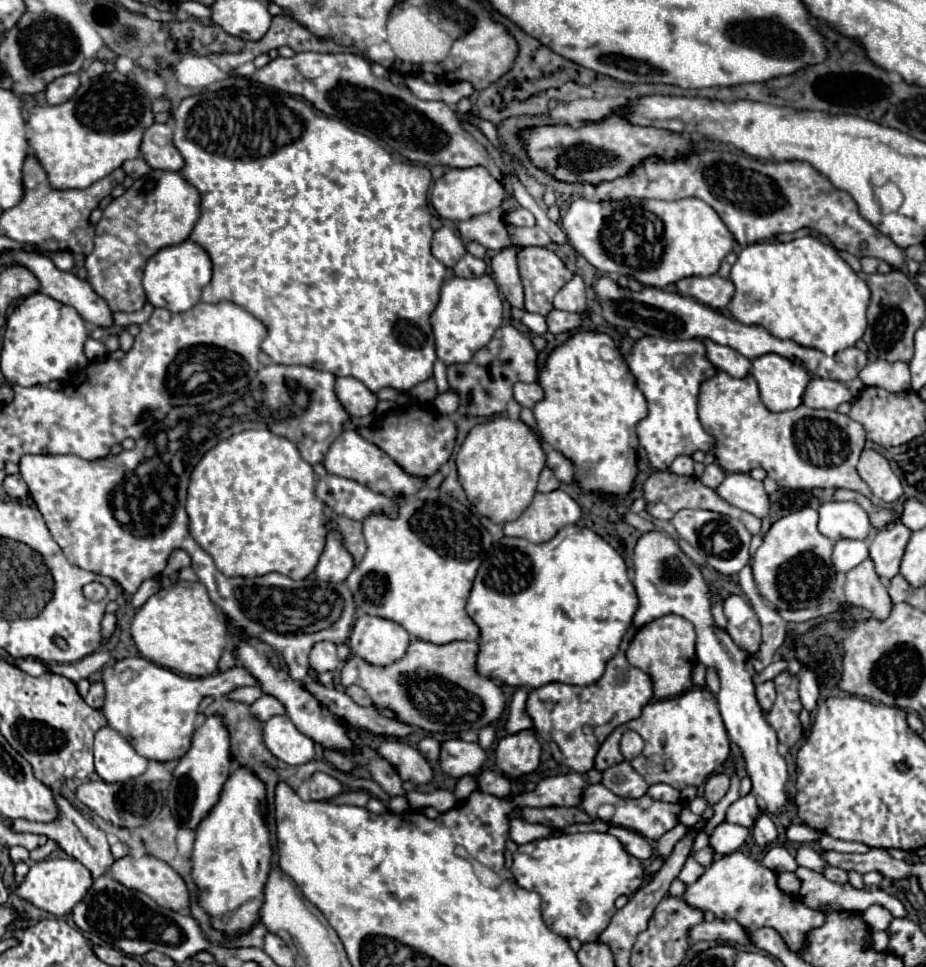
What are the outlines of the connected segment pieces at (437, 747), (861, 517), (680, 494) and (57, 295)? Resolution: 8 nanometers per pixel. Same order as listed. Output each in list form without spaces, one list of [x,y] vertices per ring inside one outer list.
[[[425,736],[421,742],[419,742],[419,750],[421,754],[427,758],[427,760],[437,760],[439,754],[441,754],[441,740],[433,738],[433,736]]]
[[[825,502],[819,508],[819,530],[833,542],[841,540],[841,538],[865,540],[865,536],[869,532],[869,516],[857,502]]]
[[[669,470],[665,472],[653,472],[647,482],[645,482],[645,498],[647,498],[647,510],[653,512],[653,518],[659,518],[659,520],[671,520],[679,510],[683,508],[705,508],[705,510],[711,510],[711,512],[719,512],[719,514],[725,514],[725,516],[731,516],[731,518],[737,518],[741,522],[745,522],[747,530],[751,534],[757,534],[761,530],[761,520],[755,518],[753,514],[749,512],[743,512],[743,510],[737,510],[735,506],[731,506],[729,502],[725,502],[713,488],[709,486],[703,486],[703,482],[695,476],[677,476]]]
[[[9,250],[9,252],[3,252],[1,254],[1,262],[3,264],[21,264],[21,266],[27,266],[29,270],[33,270],[33,274],[39,278],[39,282],[41,282],[41,292],[43,294],[47,294],[47,296],[51,296],[51,298],[55,298],[57,302],[61,302],[61,304],[67,304],[67,306],[73,306],[79,314],[81,314],[81,318],[85,320],[85,322],[91,322],[91,324],[95,324],[95,326],[99,326],[99,328],[109,328],[109,326],[113,326],[113,312],[111,312],[111,308],[109,308],[109,304],[91,288],[91,284],[87,282],[87,280],[79,280],[75,274],[71,274],[71,272],[63,272],[63,270],[59,270],[53,262],[51,262],[51,258],[47,258],[47,256],[43,256],[43,254],[35,254],[35,252],[21,252],[21,250]]]

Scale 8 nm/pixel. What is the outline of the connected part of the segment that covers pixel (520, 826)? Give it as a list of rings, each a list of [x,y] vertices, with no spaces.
[[[511,818],[509,824],[511,824],[513,842],[517,842],[517,844],[525,844],[525,842],[533,842],[533,840],[537,840],[537,838],[547,838],[547,836],[559,834],[559,832],[549,830],[547,826],[525,822],[523,818]]]

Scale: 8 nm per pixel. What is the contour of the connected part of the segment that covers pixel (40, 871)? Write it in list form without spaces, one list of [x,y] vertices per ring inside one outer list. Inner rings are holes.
[[[55,858],[55,860],[41,860],[35,862],[27,876],[23,878],[23,882],[17,888],[11,888],[11,892],[27,902],[31,902],[33,906],[51,912],[53,916],[63,916],[67,912],[73,910],[73,906],[85,896],[85,890],[89,890],[91,886],[91,874],[89,870],[85,870],[85,866],[81,866],[77,860],[73,858]]]

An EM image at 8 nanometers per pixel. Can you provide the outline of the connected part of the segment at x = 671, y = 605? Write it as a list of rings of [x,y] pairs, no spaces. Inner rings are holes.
[[[647,532],[639,538],[635,546],[635,590],[639,598],[639,608],[633,616],[633,626],[641,628],[649,624],[655,618],[661,618],[665,614],[677,614],[685,620],[689,620],[695,626],[697,634],[697,660],[703,666],[711,666],[717,670],[721,678],[721,690],[717,696],[719,710],[727,728],[729,738],[741,748],[747,774],[753,782],[753,794],[759,796],[765,802],[765,808],[773,816],[781,816],[783,808],[789,804],[789,792],[785,790],[787,784],[787,764],[777,752],[777,734],[767,724],[757,698],[755,698],[755,686],[751,682],[755,668],[751,664],[749,654],[745,654],[741,648],[733,644],[727,632],[719,630],[711,616],[711,592],[703,580],[701,570],[689,560],[675,540],[663,536],[663,532]]]

